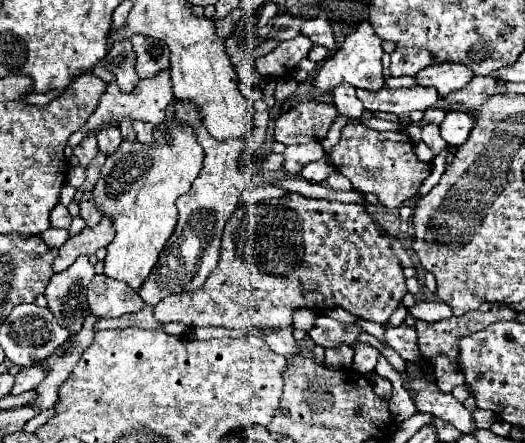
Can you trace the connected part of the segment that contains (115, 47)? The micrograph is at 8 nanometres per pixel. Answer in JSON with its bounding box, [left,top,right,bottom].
[101,40,139,92]

